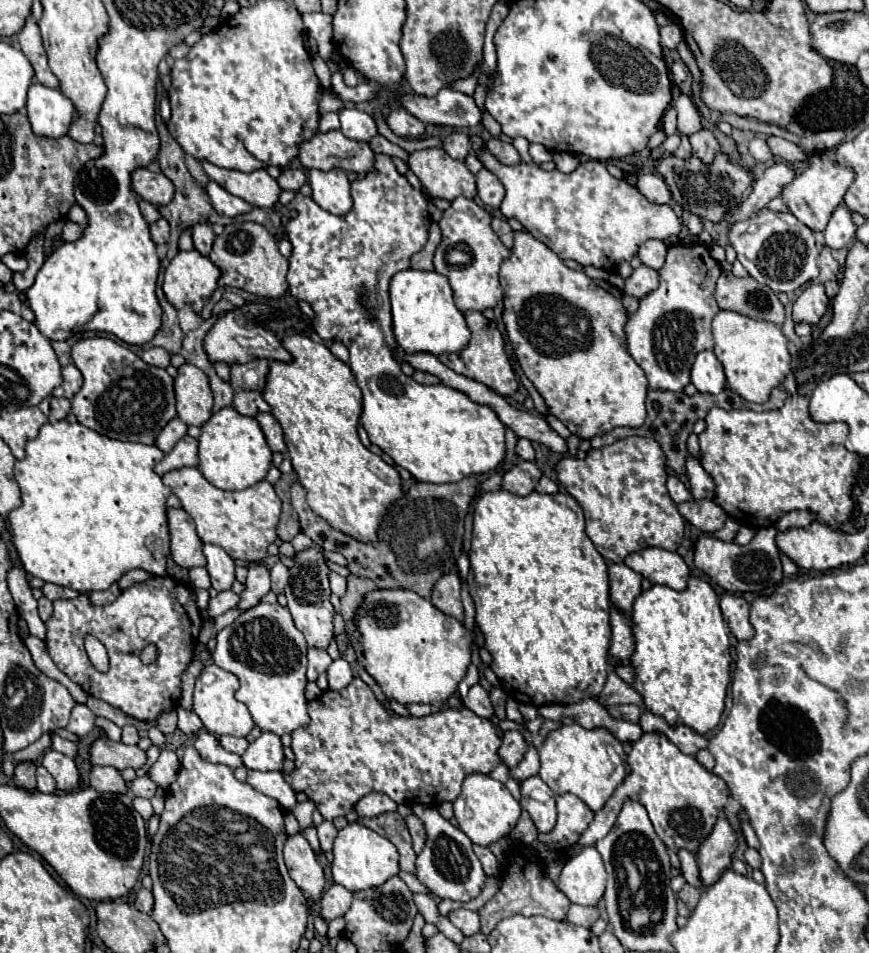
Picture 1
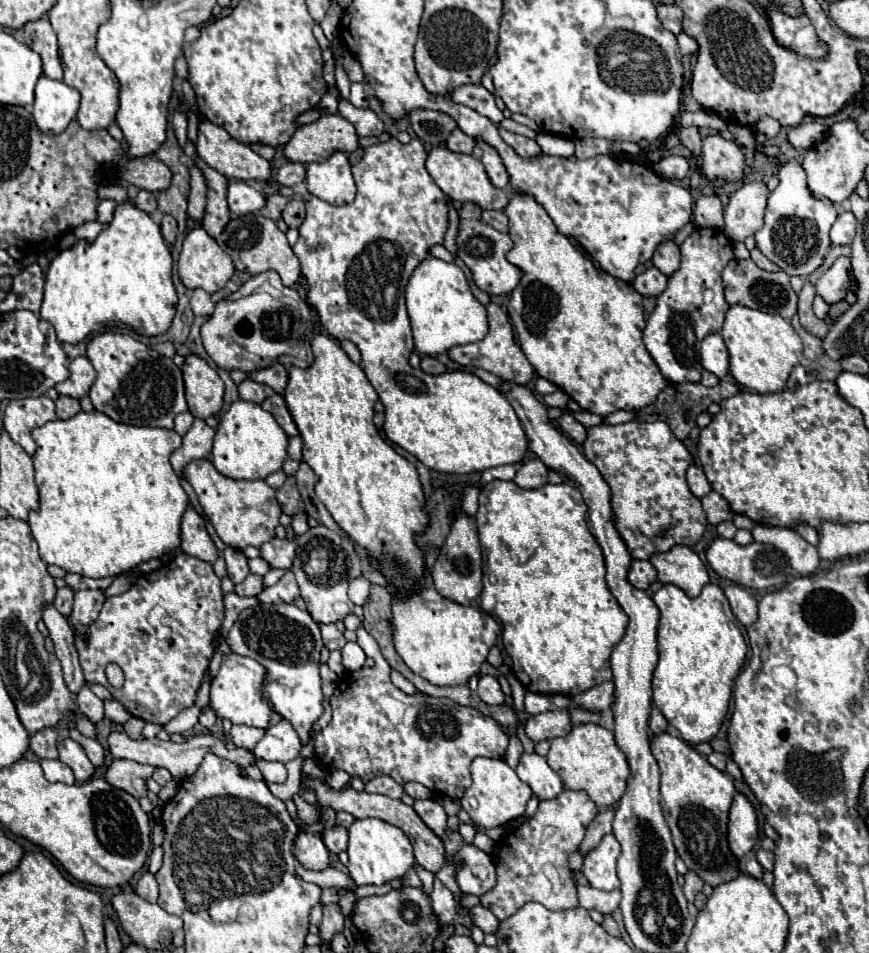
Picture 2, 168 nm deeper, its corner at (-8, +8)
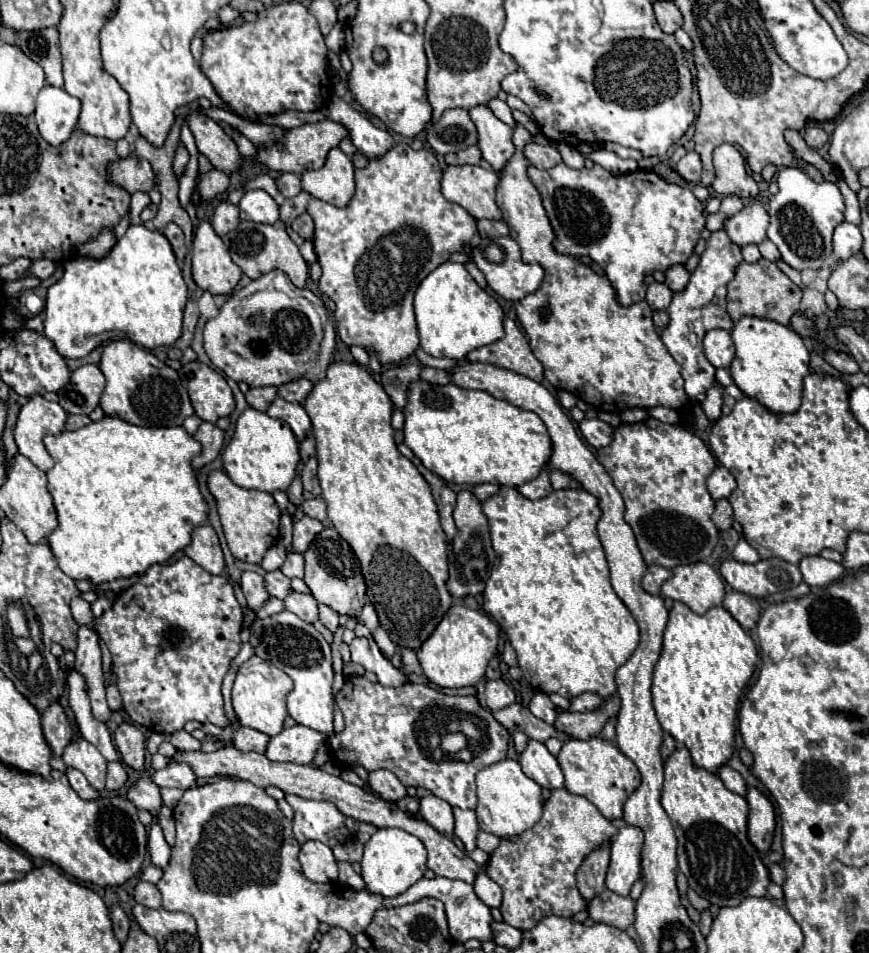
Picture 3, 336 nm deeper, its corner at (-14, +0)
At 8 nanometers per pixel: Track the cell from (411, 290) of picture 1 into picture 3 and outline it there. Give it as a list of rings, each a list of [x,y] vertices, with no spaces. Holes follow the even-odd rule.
[[[445,261],[431,271],[415,293],[415,317],[421,349],[433,357],[465,359],[465,355],[503,337],[503,309],[467,273],[463,263]]]

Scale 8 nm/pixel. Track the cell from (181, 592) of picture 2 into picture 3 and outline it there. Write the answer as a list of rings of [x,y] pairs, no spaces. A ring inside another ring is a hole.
[[[181,557],[167,565],[151,565],[139,581],[117,595],[113,607],[95,621],[95,629],[113,657],[113,673],[123,705],[133,723],[155,733],[171,735],[191,719],[227,727],[221,681],[231,659],[241,649],[241,605],[233,595],[233,587],[225,575],[211,575],[189,557]]]

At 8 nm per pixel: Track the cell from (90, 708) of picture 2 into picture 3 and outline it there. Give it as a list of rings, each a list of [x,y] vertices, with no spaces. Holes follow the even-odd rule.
[[[79,625],[75,657],[77,657],[75,669],[81,675],[85,675],[85,681],[87,681],[93,717],[99,721],[107,721],[111,717],[111,711],[109,711],[107,701],[105,701],[103,671],[101,671],[101,649],[99,649],[97,631],[93,627]]]

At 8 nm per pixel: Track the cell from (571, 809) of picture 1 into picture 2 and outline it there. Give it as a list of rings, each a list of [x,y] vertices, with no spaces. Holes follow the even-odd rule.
[[[563,789],[555,799],[541,801],[537,813],[503,841],[495,859],[497,885],[481,897],[481,905],[491,909],[499,921],[515,915],[529,901],[537,901],[551,911],[577,907],[577,889],[567,861],[579,849],[585,829],[595,817],[597,805],[583,791]]]

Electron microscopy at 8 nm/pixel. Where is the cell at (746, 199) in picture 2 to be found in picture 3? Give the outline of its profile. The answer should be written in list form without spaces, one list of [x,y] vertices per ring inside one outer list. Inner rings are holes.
[[[751,201],[745,205],[737,215],[725,221],[725,233],[735,241],[739,247],[743,245],[759,245],[767,235],[769,213],[761,201]]]

